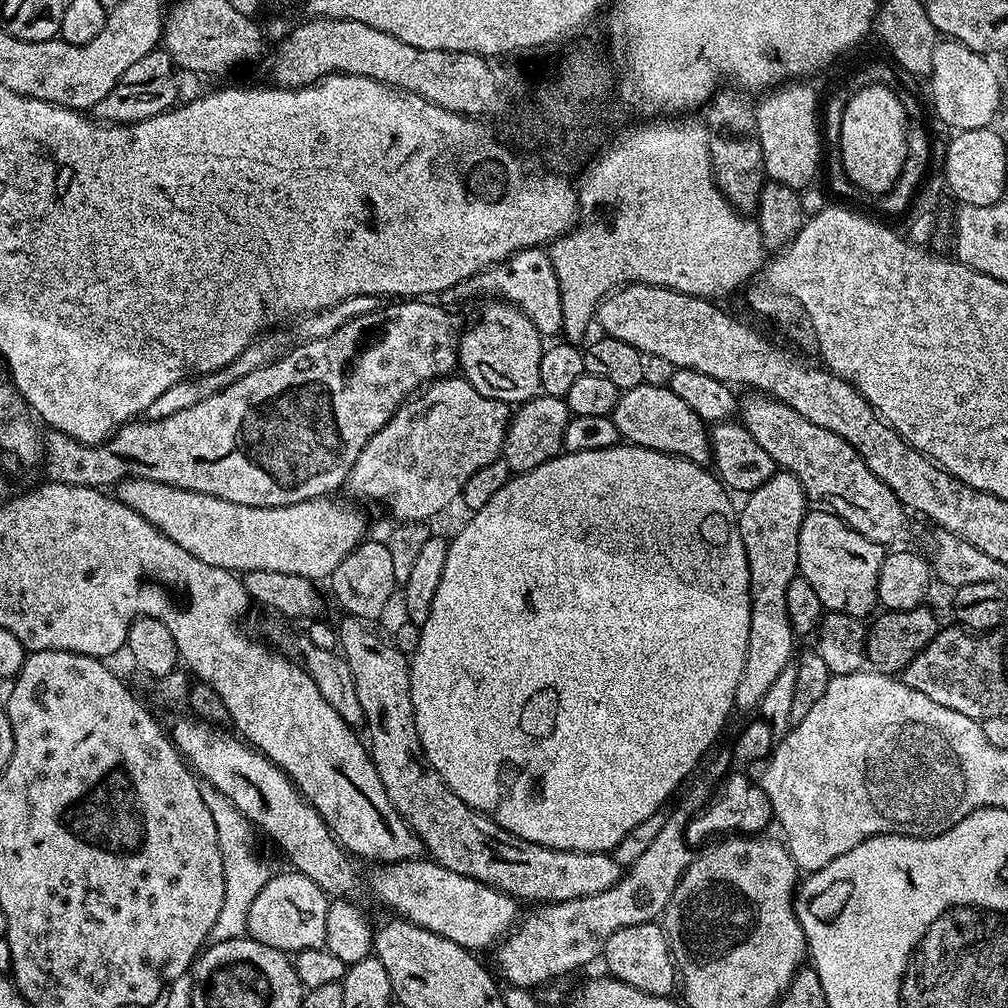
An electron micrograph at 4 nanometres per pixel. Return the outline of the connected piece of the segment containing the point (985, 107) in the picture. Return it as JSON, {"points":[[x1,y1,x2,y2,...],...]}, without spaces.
{"points":[[944,38,937,43,930,81,937,96,936,112,941,122,951,130,983,128,993,123,992,115,996,112,996,91,1000,88,1000,80,988,62,987,55,980,55,957,40]]}

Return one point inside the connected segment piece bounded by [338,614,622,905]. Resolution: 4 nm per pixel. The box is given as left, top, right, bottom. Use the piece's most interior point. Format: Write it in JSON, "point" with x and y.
{"point":[451,833]}

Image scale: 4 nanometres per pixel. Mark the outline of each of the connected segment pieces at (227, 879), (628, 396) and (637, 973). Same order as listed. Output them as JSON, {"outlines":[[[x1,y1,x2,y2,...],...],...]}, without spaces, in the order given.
{"outlines":[[[199,779,197,784,202,802,205,802,206,810,209,810,213,817,218,837,218,850,221,851,222,855,222,907,217,921,211,927,209,941,216,943,218,941,241,939,247,933,250,905,254,902,254,898,257,897,262,886,269,880,272,870,268,868,256,852,252,836,252,832,254,833,253,827,242,812,234,806,234,802,231,802,230,798,226,798,212,783]],[[645,382,621,391,616,409,611,414,621,437,629,444,707,465,712,459,712,442,704,420,698,418,698,414,694,414,694,410,690,410,690,406,686,406,686,402,682,402,671,388,660,384]],[[659,923,622,926,622,930,614,930,614,934,606,938,606,946,602,953,603,960,608,967,605,968,607,975,626,982,646,994,671,997,677,991,676,963,672,961,668,939]]]}

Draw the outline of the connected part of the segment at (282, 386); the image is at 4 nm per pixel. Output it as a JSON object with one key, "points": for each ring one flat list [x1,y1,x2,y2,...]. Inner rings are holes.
{"points":[[408,298,403,302,392,302,389,308,381,312,368,312,365,316,356,316,348,320,337,332,324,336,321,340,312,340,309,344,300,344,296,349,285,351,279,360,272,364,262,366,258,370,250,370,238,382,226,386,218,394,210,394,210,398,202,398,202,402,194,402,186,410,178,410,178,414,170,414,170,418,150,420,137,418,117,428,108,439,101,444,83,444,66,434,55,430,49,431,42,444,42,469,49,481,57,484,73,484,74,486,86,486,87,488,103,489,104,484,115,486,125,478,137,476,154,482,169,484,182,490,194,490,198,494,210,494,214,498,222,498,226,502,234,502,238,506,250,506,251,508,277,508,278,506,290,506,303,500,318,500,327,497,335,488,342,488,348,479,350,470,362,454,366,442,390,422,390,418,400,409,401,404,413,394,432,383,433,380,447,378,457,371,458,357,460,355,461,329,456,329,456,320,447,312,447,307,433,302,428,298]]}

